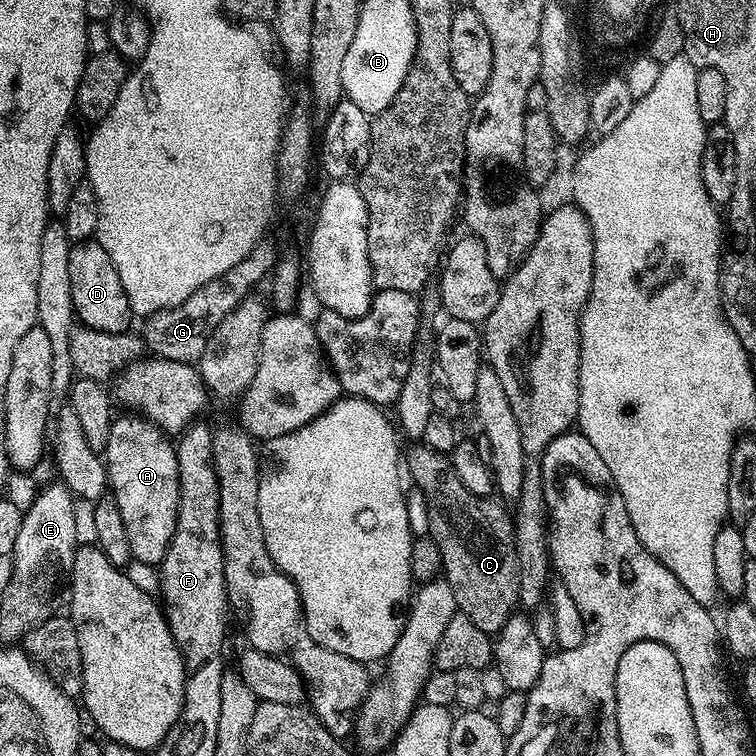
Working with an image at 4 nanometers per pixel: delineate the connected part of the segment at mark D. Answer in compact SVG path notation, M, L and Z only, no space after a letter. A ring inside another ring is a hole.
M95 238L72 245L70 294L76 319L83 327L109 334L127 332L133 327L131 324L132 320L134 321L134 313L126 298L126 290L122 290L122 278L118 278L118 270L114 270L114 262L110 262L110 254L106 254L100 241Z

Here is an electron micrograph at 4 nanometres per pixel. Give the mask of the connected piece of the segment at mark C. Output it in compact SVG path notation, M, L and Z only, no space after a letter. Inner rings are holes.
M416 446L406 456L406 472L412 475L411 483L420 489L426 498L426 510L430 514L428 535L438 546L442 554L442 576L448 581L454 592L459 615L470 618L478 630L489 634L499 634L502 626L518 608L518 562L516 561L516 539L514 538L514 520L503 508L503 503L495 504L495 499L476 496L456 477L452 461L443 452L436 452L427 446Z

